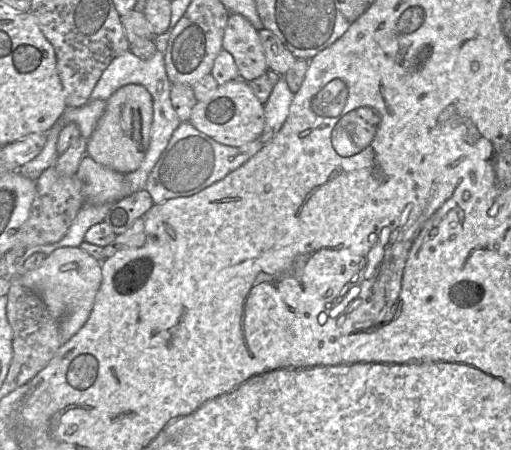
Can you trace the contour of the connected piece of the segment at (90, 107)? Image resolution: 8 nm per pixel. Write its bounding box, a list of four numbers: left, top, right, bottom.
[58,100,107,139]

